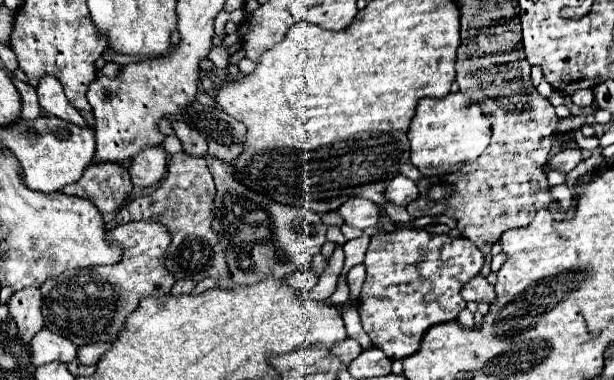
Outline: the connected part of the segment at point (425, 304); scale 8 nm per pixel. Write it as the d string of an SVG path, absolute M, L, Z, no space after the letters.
M407 227L373 235L363 261L367 279L359 297L365 333L389 359L405 359L417 353L427 329L457 319L459 311L465 309L461 289L479 275L483 263L485 255L465 237L431 235Z

